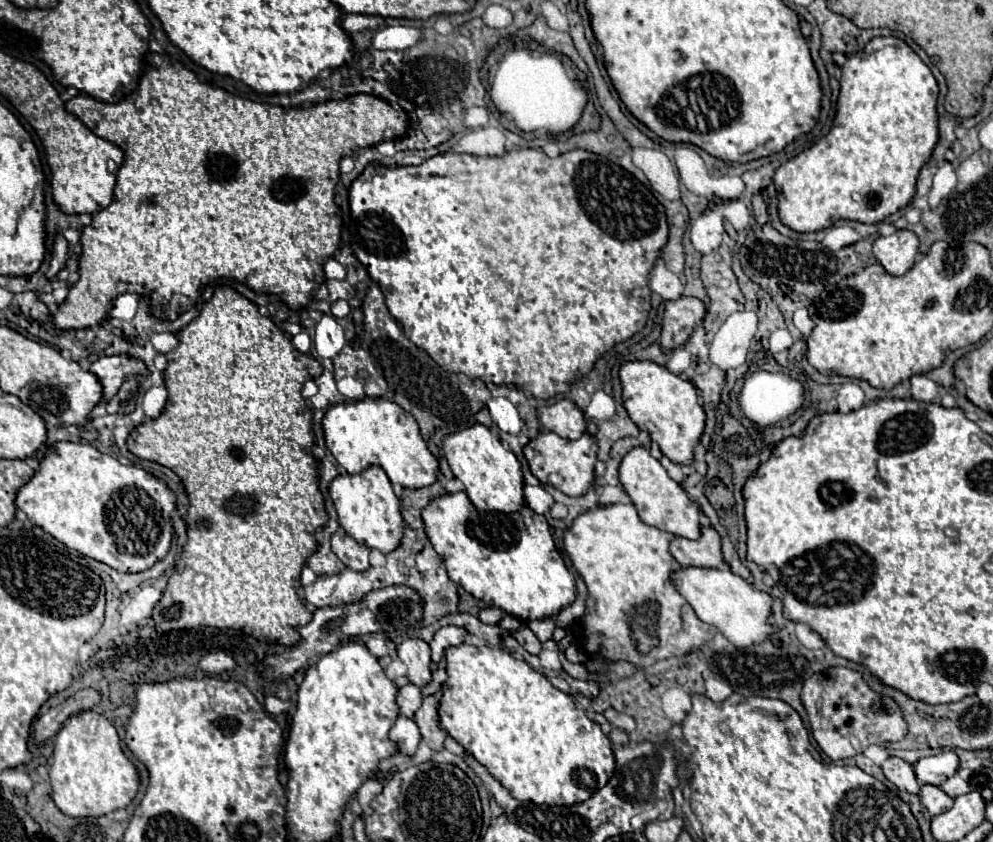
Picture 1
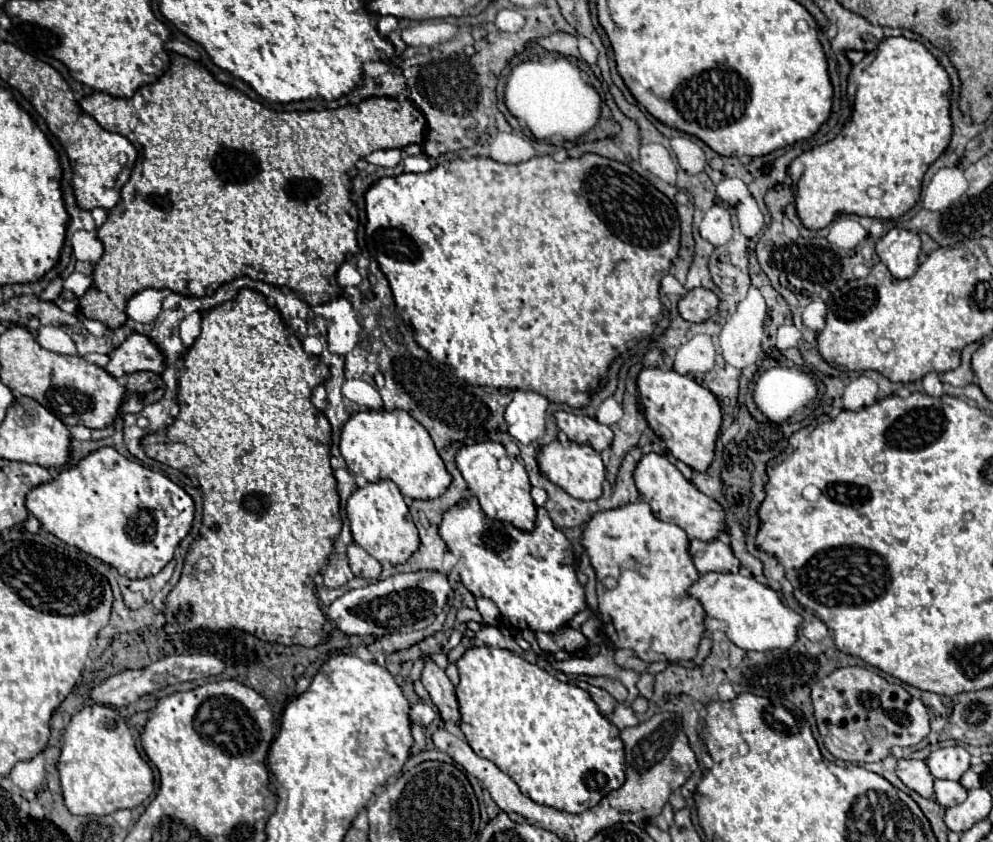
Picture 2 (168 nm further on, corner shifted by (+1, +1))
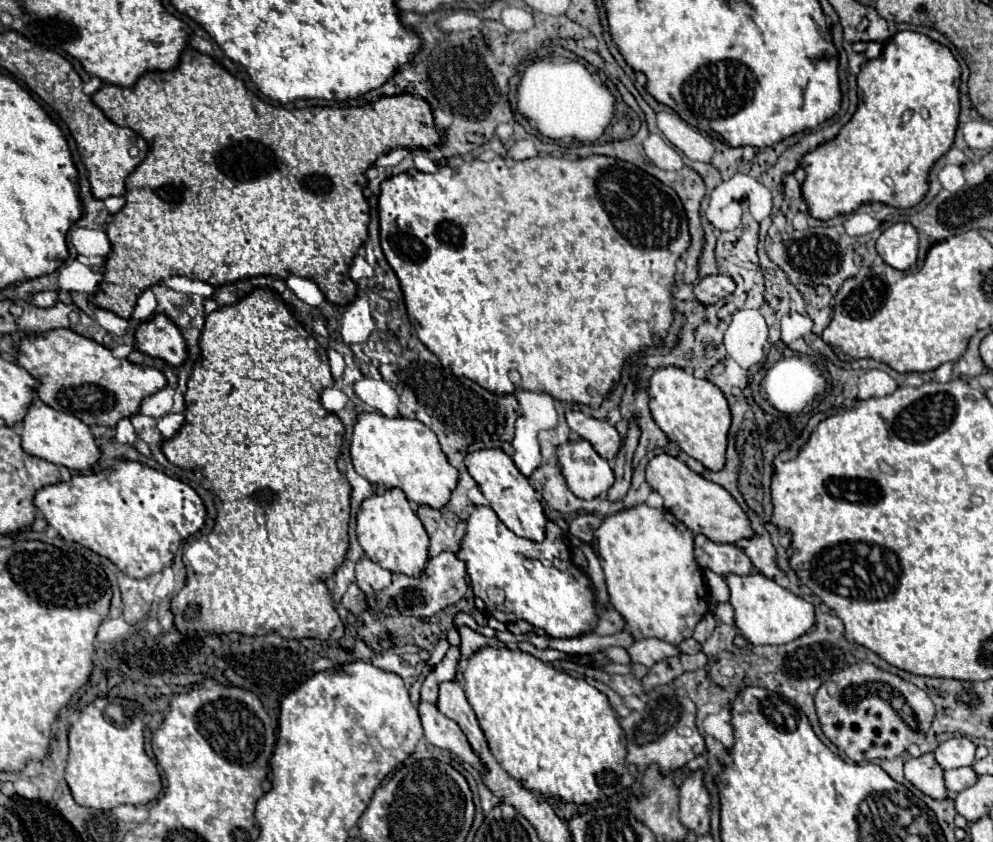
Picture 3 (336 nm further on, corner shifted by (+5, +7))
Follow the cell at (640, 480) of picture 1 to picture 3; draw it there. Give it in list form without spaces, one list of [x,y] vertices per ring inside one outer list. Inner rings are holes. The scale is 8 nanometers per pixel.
[[[660,453],[654,459],[650,459],[650,463],[646,467],[646,481],[656,493],[660,493],[664,497],[664,507],[678,521],[682,521],[694,535],[702,533],[714,543],[736,543],[738,539],[746,539],[746,537],[754,535],[746,513],[734,501],[734,497],[720,485],[706,481],[698,473],[692,473],[676,457]]]

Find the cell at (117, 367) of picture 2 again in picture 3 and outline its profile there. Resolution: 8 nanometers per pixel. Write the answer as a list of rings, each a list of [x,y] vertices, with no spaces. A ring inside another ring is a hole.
[[[156,315],[138,325],[134,335],[134,349],[162,359],[172,367],[180,367],[186,359],[186,343],[178,327],[164,315]]]

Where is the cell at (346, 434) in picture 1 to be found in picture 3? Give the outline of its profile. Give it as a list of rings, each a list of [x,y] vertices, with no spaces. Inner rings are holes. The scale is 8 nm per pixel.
[[[360,413],[350,439],[350,457],[356,473],[378,485],[380,491],[398,487],[418,505],[438,509],[448,501],[450,491],[458,483],[458,471],[448,463],[436,435],[416,419],[392,419],[380,413]]]

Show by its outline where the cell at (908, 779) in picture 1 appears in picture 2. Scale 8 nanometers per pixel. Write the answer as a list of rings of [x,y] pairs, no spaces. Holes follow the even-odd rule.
[[[900,759],[896,765],[896,773],[902,783],[926,799],[934,797],[934,775],[928,771],[926,761],[918,759]]]

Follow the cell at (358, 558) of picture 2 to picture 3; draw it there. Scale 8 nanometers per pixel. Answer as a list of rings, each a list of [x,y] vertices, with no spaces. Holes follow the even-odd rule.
[[[362,557],[356,561],[356,583],[364,593],[384,589],[388,581],[392,581],[392,573],[380,567],[378,563],[370,561],[368,557]]]

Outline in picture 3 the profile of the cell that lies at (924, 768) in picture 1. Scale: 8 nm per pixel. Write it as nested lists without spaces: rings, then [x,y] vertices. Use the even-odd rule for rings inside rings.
[[[952,737],[938,745],[934,751],[936,763],[946,771],[946,769],[958,769],[958,767],[968,767],[974,761],[976,745],[968,737]]]

